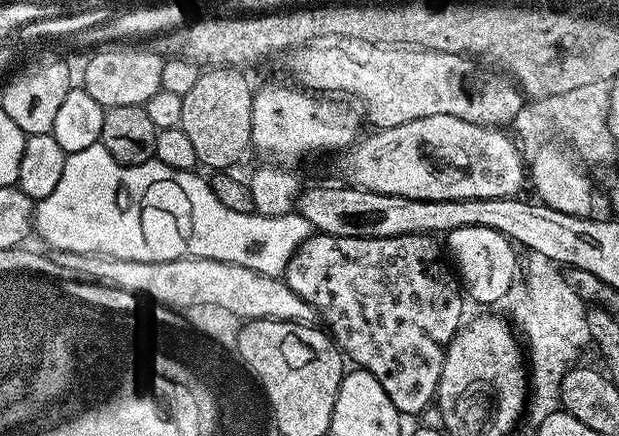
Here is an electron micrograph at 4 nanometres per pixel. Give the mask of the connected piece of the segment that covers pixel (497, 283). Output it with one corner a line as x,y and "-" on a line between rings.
462,227
447,232
446,247
463,290
471,302
473,299
476,303
499,304
504,300
512,283
518,278
518,251
512,240
494,229

